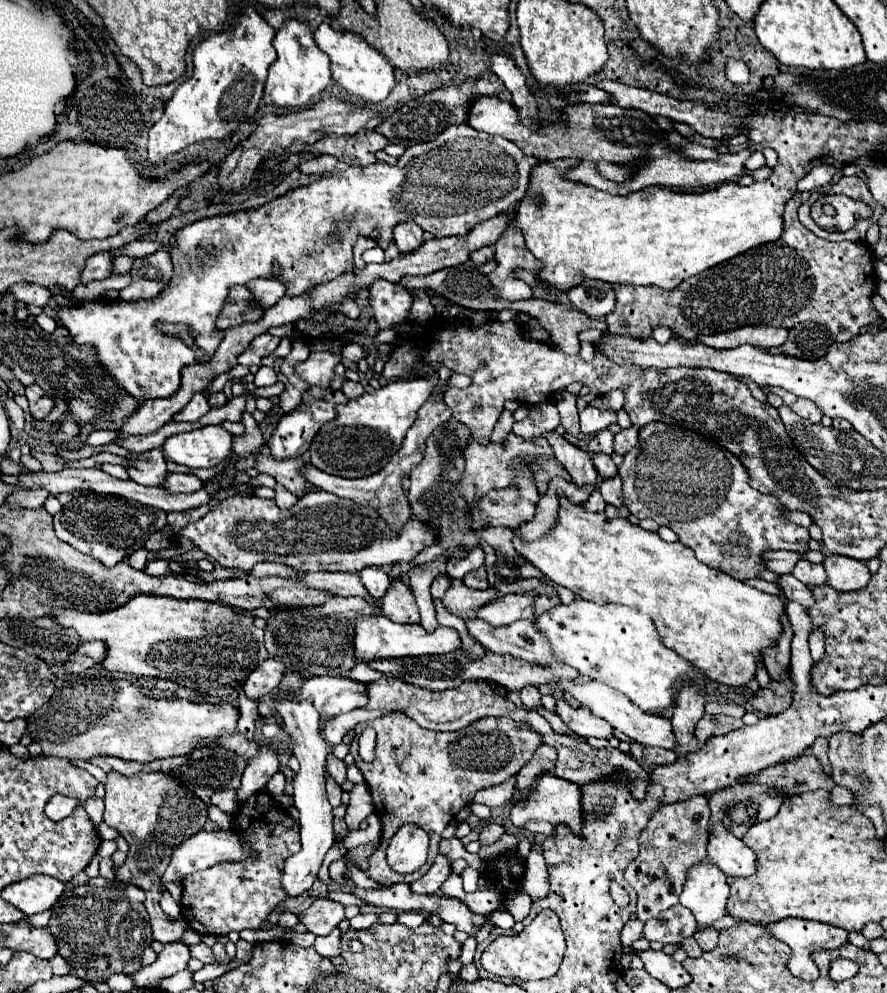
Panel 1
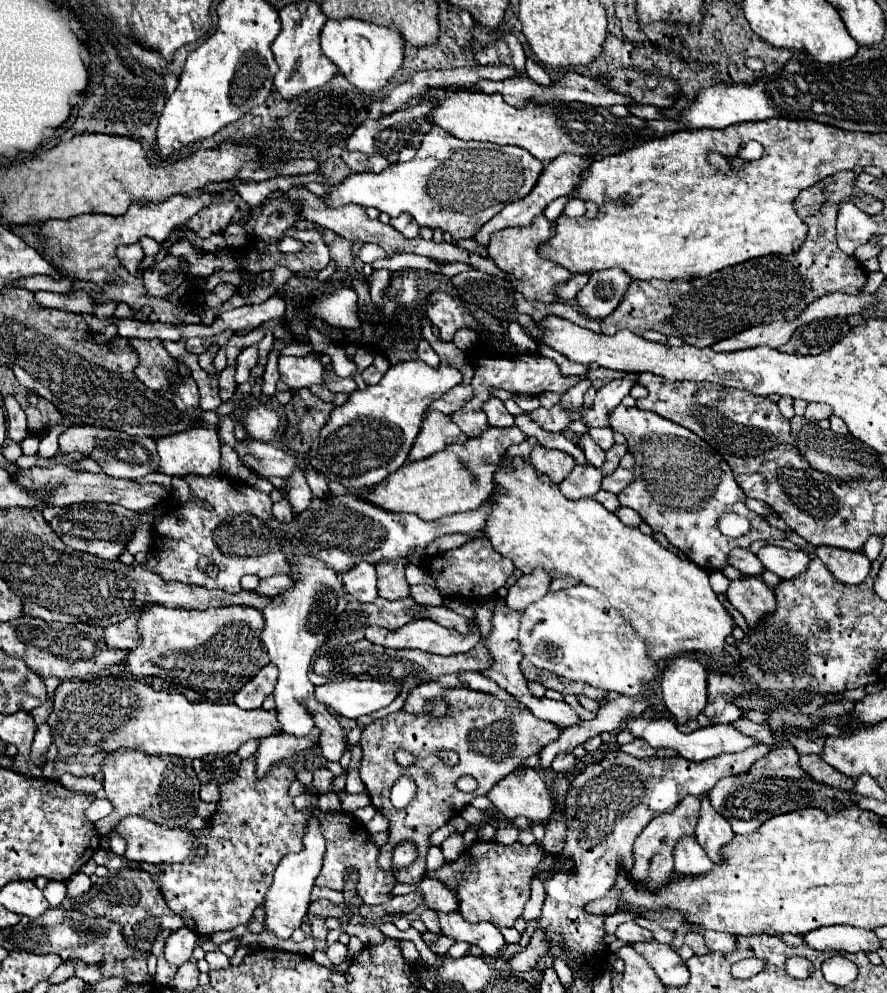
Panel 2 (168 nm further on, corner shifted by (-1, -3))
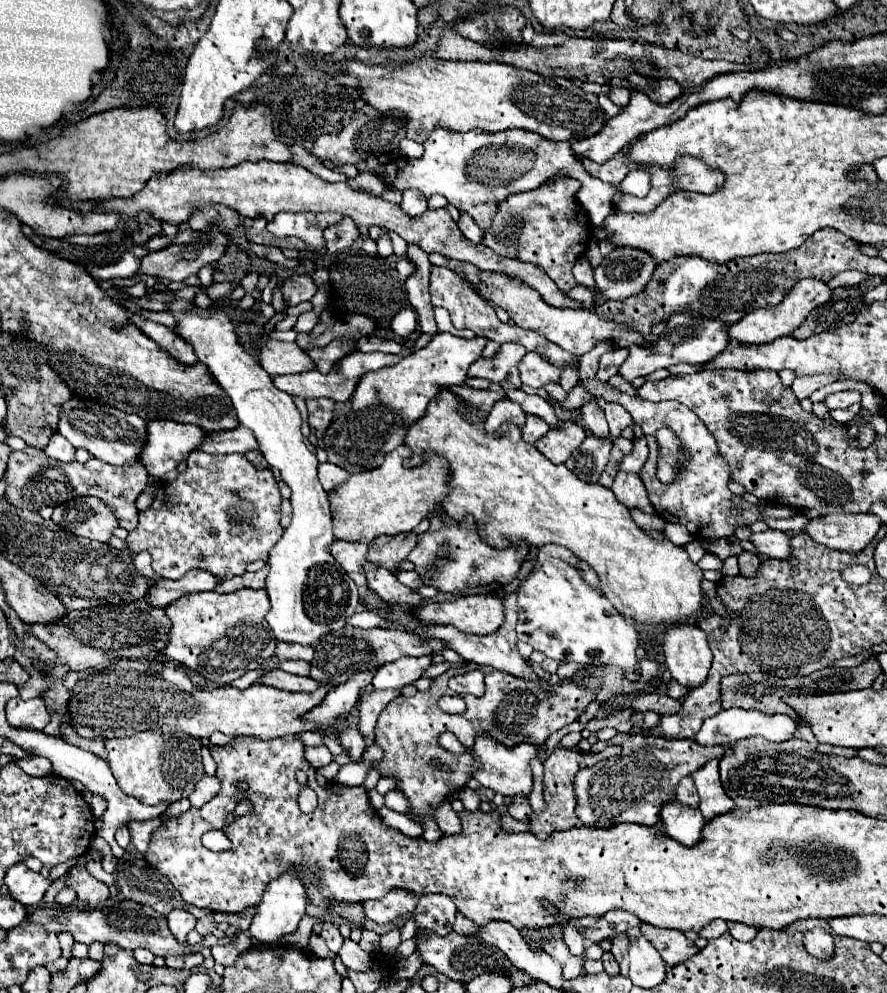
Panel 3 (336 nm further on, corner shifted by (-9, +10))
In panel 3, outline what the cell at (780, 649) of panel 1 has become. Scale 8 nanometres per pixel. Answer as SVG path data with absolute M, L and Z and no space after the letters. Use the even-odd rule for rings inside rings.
M744 552L738 556L738 568L740 568L740 576L746 576L746 578L752 578L758 574L758 568L760 568L760 558L752 552Z

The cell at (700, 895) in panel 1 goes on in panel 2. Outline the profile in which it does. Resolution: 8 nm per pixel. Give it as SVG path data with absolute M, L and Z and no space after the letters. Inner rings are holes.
M688 835L676 843L674 851L674 873L676 875L700 875L704 871L712 869L712 861L702 851L702 847L696 843L694 835Z

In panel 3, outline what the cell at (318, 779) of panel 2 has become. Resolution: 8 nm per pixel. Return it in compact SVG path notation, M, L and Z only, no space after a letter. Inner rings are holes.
M316 746L316 748L306 748L306 758L310 760L310 764L314 768L320 768L320 766L326 766L334 760L334 756L330 754L330 750L326 746Z

